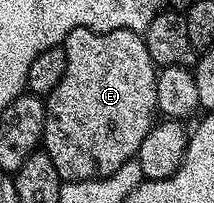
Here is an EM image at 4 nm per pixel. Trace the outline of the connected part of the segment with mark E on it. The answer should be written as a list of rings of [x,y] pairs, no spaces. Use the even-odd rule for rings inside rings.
[[[83,26],[67,34],[62,45],[66,52],[66,72],[58,88],[46,96],[42,150],[54,160],[54,168],[58,168],[58,176],[64,182],[92,182],[95,178],[118,172],[122,164],[133,161],[139,146],[158,122],[158,67],[143,37],[134,30],[111,30],[99,34]]]

